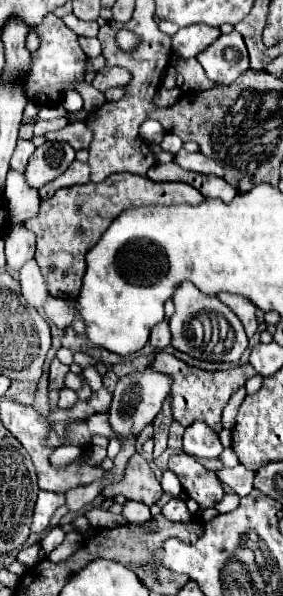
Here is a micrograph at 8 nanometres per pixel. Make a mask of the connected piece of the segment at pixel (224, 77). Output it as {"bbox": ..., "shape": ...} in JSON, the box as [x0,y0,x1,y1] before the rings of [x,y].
{"bbox":[196,31,248,87],"shape":[[[236,31],[220,35],[218,41],[196,59],[204,67],[206,77],[218,87],[230,85],[248,69],[248,51],[244,39]]]}

